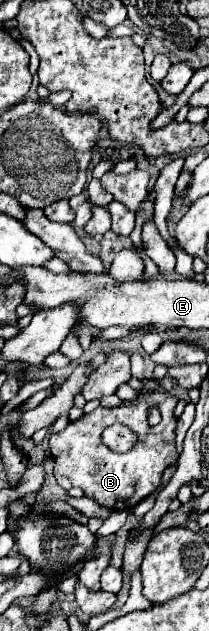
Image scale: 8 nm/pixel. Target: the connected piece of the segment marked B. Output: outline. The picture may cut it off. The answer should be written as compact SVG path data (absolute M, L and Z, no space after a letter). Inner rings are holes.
M142 393L138 401L134 403L124 403L122 407L116 407L116 409L110 409L110 407L98 407L94 409L92 413L84 413L78 421L70 423L64 431L60 433L52 433L50 435L50 455L54 457L54 477L58 481L60 487L64 489L70 489L70 487L80 487L84 491L86 497L94 499L96 503L112 509L112 511L130 511L136 503L140 503L142 499L146 499L148 495L152 495L160 485L162 485L162 473L176 463L178 459L178 449L176 449L176 435L174 435L174 429L176 429L176 417L174 417L174 405L178 403L178 399L170 393ZM156 405L160 407L160 413L162 413L162 421L160 425L156 427L150 427L148 425L148 409ZM112 423L124 423L128 425L134 435L138 437L134 447L128 451L128 453L114 453L110 451L104 443L102 443L102 431L106 427L110 427Z

